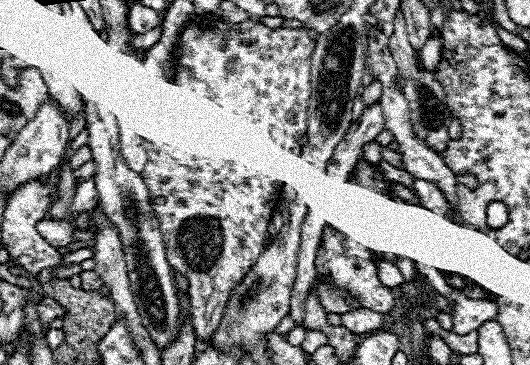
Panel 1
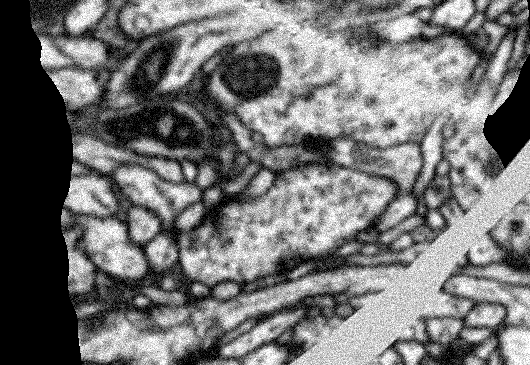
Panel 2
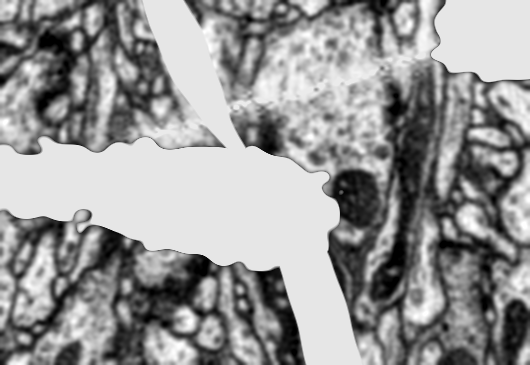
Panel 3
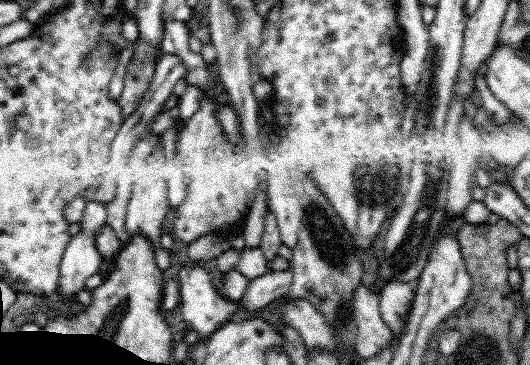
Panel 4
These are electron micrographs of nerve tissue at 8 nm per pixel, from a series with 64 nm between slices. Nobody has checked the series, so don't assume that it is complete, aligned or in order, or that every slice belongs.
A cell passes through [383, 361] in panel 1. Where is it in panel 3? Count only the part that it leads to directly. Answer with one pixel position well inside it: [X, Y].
[171, 357]

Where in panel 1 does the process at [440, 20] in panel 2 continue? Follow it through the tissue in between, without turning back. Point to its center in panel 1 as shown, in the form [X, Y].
[142, 19]

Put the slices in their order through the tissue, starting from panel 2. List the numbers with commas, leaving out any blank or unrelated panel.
2, 3, 4, 1

